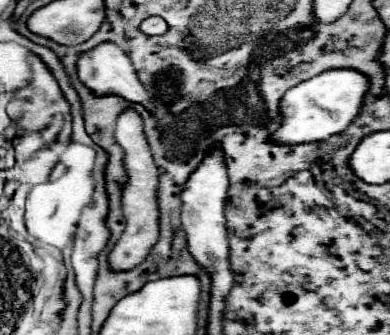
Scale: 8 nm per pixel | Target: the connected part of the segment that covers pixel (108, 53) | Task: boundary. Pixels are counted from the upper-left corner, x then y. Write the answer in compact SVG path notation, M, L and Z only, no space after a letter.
M100 43L88 53L82 53L78 59L78 77L96 95L120 95L128 101L138 101L144 103L148 109L152 109L152 99L144 89L144 85L140 83L130 57L114 43Z

